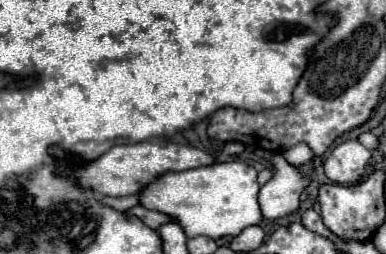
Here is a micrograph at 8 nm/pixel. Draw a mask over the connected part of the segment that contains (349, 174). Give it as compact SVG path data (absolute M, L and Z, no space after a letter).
M344 141L336 145L324 161L326 177L332 183L356 183L370 161L370 151L360 141Z

